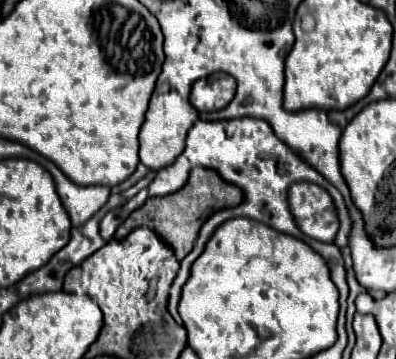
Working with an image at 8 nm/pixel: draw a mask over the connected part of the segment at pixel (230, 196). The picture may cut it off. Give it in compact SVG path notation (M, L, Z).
M194 168L190 172L190 178L186 182L186 186L182 186L178 192L174 194L168 194L168 196L162 196L162 198L148 198L146 204L138 210L134 210L126 220L124 224L116 230L114 238L116 240L122 240L126 238L134 228L140 228L146 226L150 230L154 230L172 250L174 250L174 256L178 260L182 260L194 246L194 240L198 236L198 230L200 226L206 222L206 218L212 214L212 212L218 212L222 208L230 208L230 206L236 206L242 202L242 190L224 182L214 170L206 170L206 168Z

